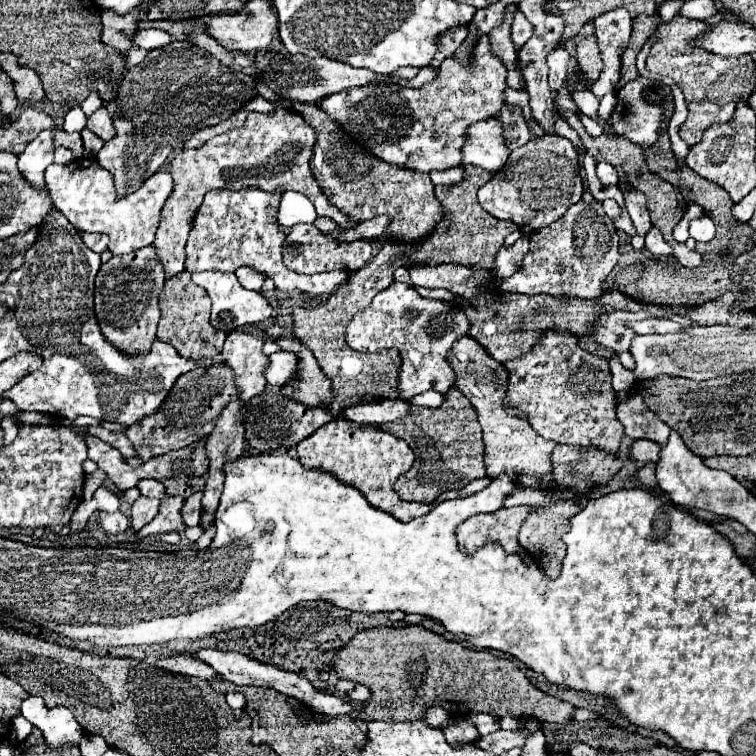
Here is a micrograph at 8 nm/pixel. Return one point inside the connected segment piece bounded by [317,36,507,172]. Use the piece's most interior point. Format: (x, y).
(424, 129)

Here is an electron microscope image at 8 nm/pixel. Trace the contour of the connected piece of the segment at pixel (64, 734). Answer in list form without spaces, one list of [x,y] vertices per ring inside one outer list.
[[[29,694],[21,704],[21,714],[43,732],[49,746],[79,744],[83,730],[67,706],[47,708],[41,696]]]

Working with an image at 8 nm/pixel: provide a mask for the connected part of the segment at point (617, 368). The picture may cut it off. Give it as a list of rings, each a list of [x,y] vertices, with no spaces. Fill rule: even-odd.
[[[613,354],[609,358],[609,366],[611,366],[611,374],[613,374],[613,388],[617,392],[629,392],[629,388],[635,382],[635,374],[627,368],[623,368],[623,364],[619,362],[619,354]]]

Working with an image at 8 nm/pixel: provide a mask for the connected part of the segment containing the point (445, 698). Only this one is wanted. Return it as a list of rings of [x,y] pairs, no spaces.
[[[421,626],[363,630],[343,650],[339,650],[339,654],[333,658],[333,666],[339,678],[365,684],[371,690],[371,702],[367,702],[363,708],[367,720],[415,722],[421,720],[423,712],[429,706],[443,706],[455,718],[467,716],[471,712],[487,712],[495,718],[503,718],[505,714],[511,714],[515,718],[533,716],[535,720],[543,720],[543,722],[567,724],[569,720],[573,720],[573,714],[577,710],[573,704],[549,696],[537,686],[533,686],[511,660],[497,658],[487,650],[463,648],[459,642],[447,640]]]

